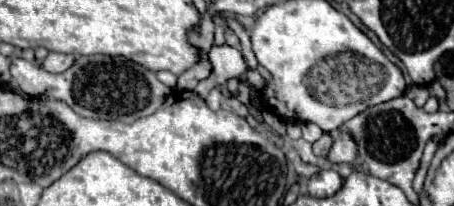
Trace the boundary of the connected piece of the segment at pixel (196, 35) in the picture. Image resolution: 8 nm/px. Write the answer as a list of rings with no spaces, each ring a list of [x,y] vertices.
[[[203,16],[201,24],[189,34],[191,44],[195,44],[195,46],[199,46],[201,50],[207,52],[207,48],[213,46],[213,30],[215,30],[215,24],[211,22],[211,18]]]

